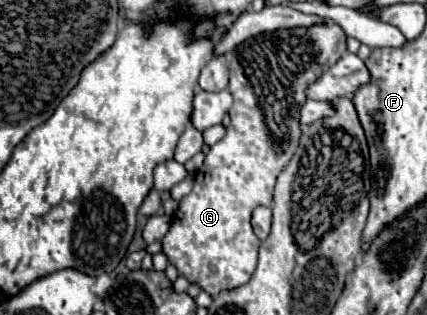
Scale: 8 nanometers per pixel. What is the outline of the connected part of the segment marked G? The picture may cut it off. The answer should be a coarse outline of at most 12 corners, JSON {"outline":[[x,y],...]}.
{"outline":[[334,23],[232,51],[232,123],[162,239],[212,297],[254,273],[252,209],[298,149]]}

